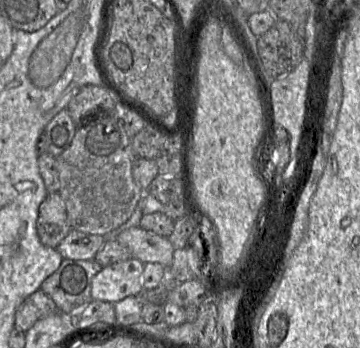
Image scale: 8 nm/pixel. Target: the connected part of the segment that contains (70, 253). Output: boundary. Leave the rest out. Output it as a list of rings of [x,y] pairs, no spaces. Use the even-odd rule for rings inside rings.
[[[72,229],[56,249],[63,259],[94,260],[96,253],[104,243],[104,238],[101,235]]]

